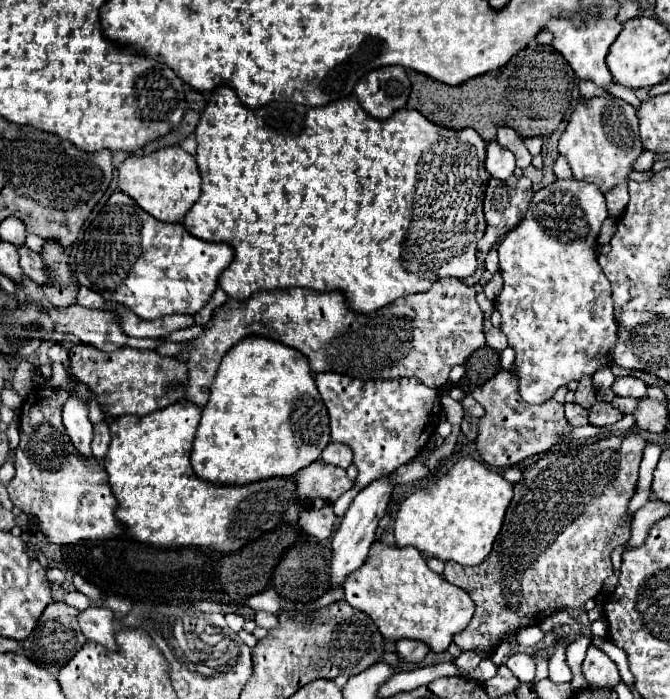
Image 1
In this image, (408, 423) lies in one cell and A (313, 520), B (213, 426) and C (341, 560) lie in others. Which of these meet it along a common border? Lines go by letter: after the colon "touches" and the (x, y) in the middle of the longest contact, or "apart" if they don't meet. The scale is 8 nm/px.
A: touches (333, 511)
B: touches (324, 405)
C: touches (359, 491)

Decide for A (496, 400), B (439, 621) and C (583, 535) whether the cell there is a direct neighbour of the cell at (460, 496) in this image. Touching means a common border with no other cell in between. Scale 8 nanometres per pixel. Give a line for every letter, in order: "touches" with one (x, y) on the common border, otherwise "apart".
A: touches (487, 464)
B: touches (412, 546)
C: touches (467, 565)

